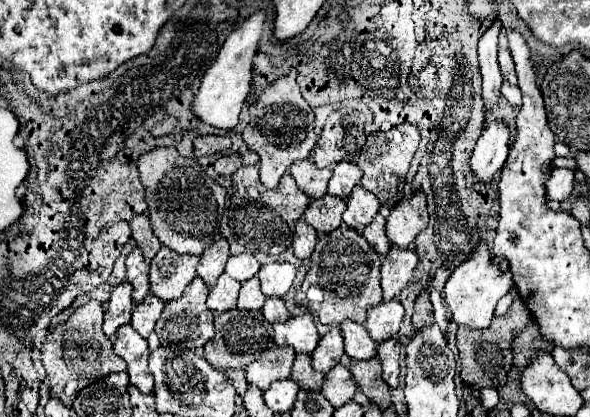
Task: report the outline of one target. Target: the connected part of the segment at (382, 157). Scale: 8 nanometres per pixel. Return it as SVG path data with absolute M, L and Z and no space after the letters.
M400 123L386 131L374 131L372 135L366 137L366 143L360 149L360 159L358 159L358 167L364 171L362 187L372 191L382 205L392 207L404 197L402 195L404 177L414 157L414 149L418 149L418 143L420 143L418 127L410 123Z

